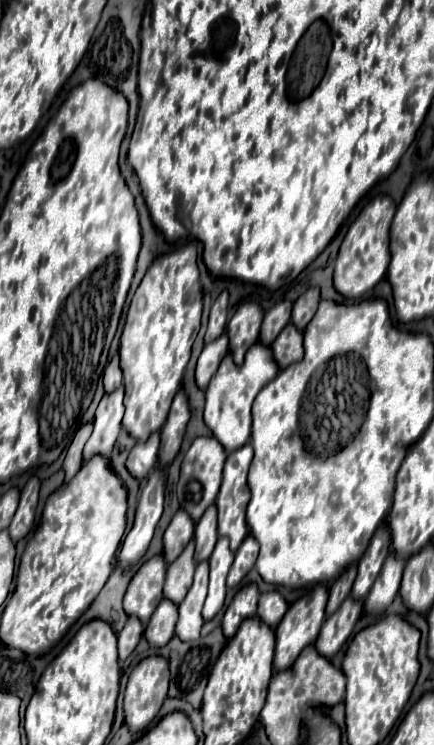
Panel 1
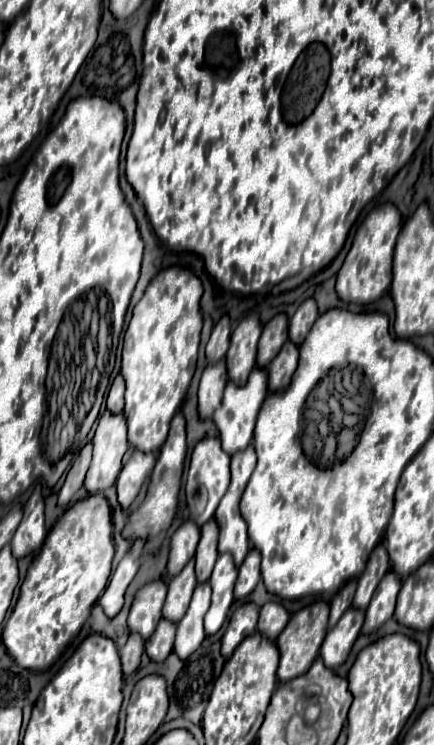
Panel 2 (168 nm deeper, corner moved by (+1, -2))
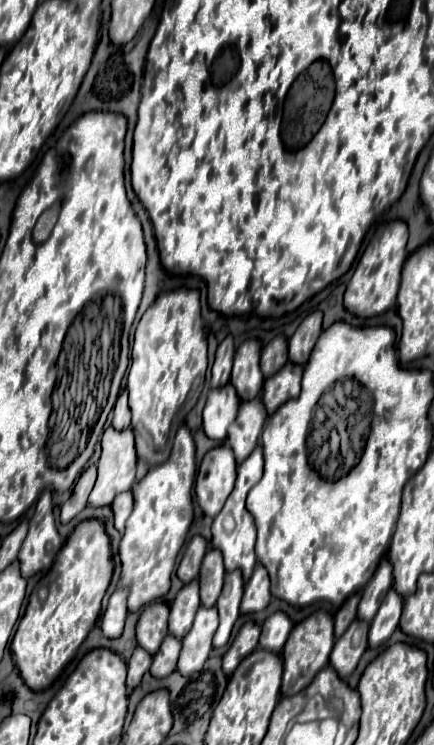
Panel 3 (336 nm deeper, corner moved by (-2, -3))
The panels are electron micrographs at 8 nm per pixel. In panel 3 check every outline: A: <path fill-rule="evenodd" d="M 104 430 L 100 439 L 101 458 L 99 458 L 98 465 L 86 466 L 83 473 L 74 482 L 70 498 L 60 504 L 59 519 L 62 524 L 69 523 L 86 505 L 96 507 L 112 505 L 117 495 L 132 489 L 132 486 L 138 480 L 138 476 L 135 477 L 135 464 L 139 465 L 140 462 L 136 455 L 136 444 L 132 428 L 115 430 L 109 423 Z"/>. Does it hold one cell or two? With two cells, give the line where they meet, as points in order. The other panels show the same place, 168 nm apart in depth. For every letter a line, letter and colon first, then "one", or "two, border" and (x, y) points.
A: two, border (97, 466), (94, 484), (87, 497), (88, 504)

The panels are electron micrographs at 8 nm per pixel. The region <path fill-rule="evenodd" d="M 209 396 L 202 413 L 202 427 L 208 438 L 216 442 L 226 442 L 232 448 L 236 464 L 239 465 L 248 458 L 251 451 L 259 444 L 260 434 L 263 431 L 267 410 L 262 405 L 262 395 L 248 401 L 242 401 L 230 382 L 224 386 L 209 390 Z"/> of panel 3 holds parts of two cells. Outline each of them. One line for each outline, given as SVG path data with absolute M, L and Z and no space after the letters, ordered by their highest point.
M230 382L209 390L209 396L202 413L202 427L208 438L225 442L229 425L237 416L242 401Z
M261 394L239 403L237 416L229 425L225 441L234 452L237 465L243 463L259 444L260 434L267 418L268 414L265 406L262 405Z

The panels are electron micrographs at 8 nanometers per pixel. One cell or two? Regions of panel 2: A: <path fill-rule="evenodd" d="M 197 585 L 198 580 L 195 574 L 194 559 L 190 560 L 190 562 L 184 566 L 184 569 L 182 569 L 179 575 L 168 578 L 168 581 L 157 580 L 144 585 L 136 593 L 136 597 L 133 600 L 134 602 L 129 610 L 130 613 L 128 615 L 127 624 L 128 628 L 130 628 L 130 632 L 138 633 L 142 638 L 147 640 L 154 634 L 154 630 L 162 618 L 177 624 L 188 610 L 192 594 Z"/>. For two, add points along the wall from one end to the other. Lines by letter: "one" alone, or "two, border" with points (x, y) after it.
A: two, border (167, 581), (166, 595), (161, 609), (163, 617)

